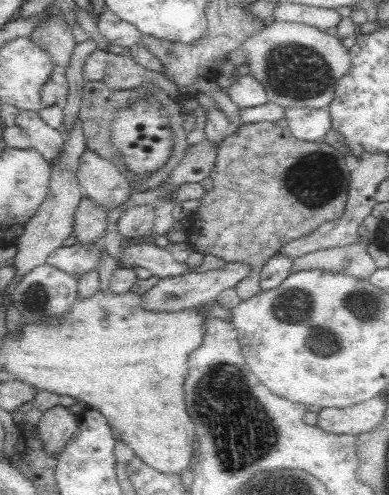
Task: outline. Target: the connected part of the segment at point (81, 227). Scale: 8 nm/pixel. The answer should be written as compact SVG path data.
M90 196L82 198L74 222L74 236L78 238L78 244L100 244L106 228L110 226L108 212L108 208L100 206Z

